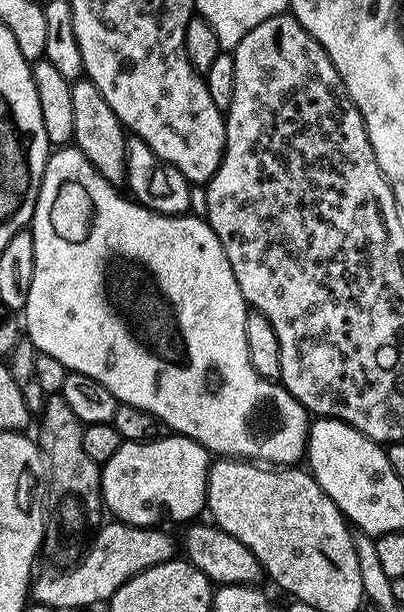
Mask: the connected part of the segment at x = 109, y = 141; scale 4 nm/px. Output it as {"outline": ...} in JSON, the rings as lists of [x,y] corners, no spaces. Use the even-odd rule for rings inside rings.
{"outline":[[[81,77],[70,84],[70,104],[72,105],[73,146],[88,157],[90,164],[104,177],[115,185],[121,184],[126,178],[126,140],[128,132],[112,113],[112,105],[104,101],[104,93],[96,89],[91,79]]]}

